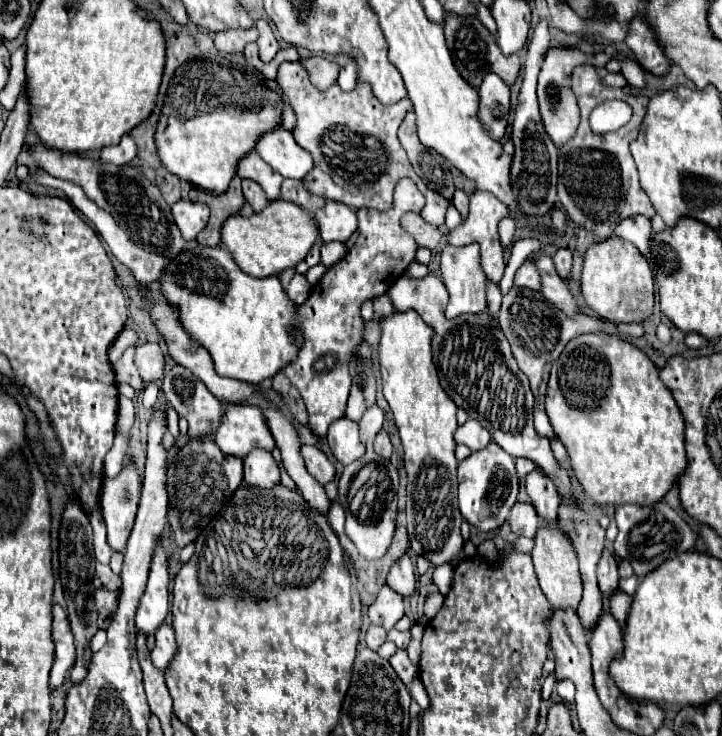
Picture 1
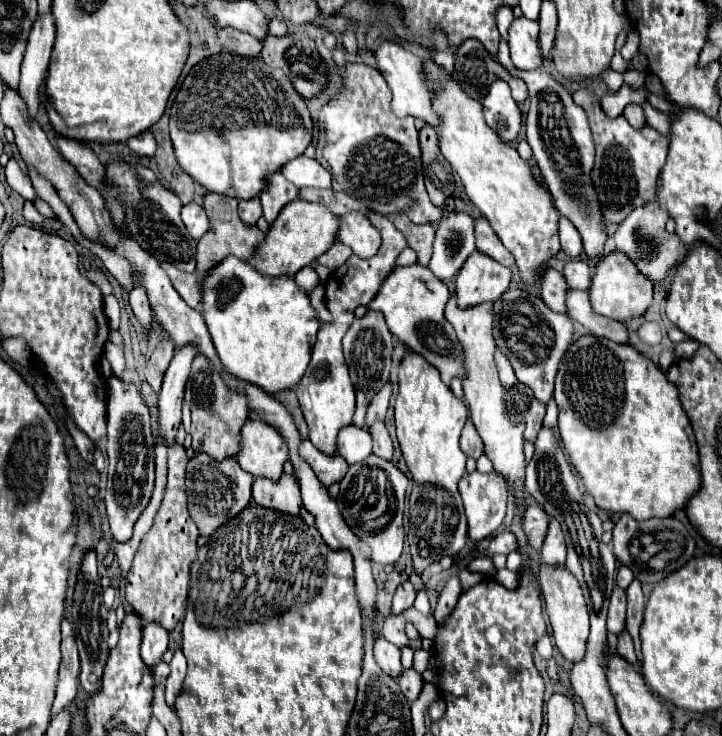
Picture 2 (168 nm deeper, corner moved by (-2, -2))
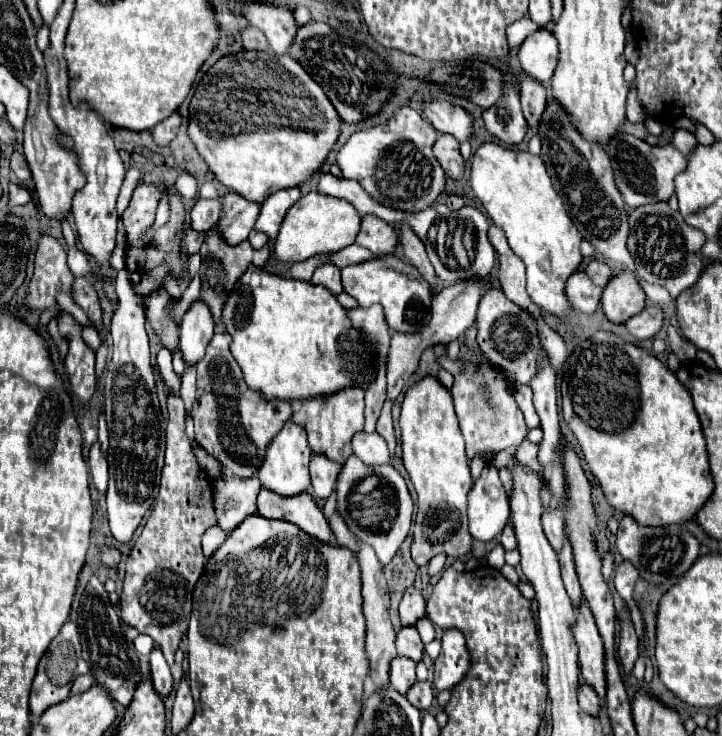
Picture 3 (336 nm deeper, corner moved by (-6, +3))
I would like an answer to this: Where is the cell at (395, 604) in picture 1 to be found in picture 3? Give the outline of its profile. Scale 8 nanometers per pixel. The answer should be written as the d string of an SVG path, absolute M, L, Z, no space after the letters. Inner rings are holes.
M403 627L399 631L399 635L397 635L397 653L401 657L407 657L407 659L415 661L415 663L421 661L421 657L423 657L423 641L421 641L415 627Z

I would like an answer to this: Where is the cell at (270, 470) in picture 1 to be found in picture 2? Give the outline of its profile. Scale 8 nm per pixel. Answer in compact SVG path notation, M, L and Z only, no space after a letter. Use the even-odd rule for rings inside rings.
M283 474L279 482L271 482L267 478L253 478L253 500L259 506L299 516L301 496L299 486L291 474Z

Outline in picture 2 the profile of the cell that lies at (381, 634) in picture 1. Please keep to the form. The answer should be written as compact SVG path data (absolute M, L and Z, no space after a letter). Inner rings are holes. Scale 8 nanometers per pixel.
M379 636L375 640L375 648L373 648L373 656L375 656L375 662L381 666L383 672L387 672L389 676L397 678L399 672L403 670L401 662L399 662L399 648L393 646L391 642L387 642L383 636Z

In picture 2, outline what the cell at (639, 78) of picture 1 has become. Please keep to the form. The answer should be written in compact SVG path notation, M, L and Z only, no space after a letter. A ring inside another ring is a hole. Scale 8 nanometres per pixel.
M643 102L641 104L641 108L643 108L643 112L645 112L645 118L647 118L647 122L649 122L649 126L653 126L655 130L659 130L659 132L663 132L665 136L667 136L667 132L669 132L669 120L667 120L667 116L661 112L661 110L657 110L657 108L653 108L651 106L651 102Z

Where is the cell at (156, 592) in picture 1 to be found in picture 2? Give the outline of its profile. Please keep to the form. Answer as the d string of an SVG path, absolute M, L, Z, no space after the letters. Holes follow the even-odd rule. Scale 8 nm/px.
M149 622L147 626L143 626L141 634L141 658L149 668L153 668L161 660L161 654L167 650L169 632L163 630L159 622Z

